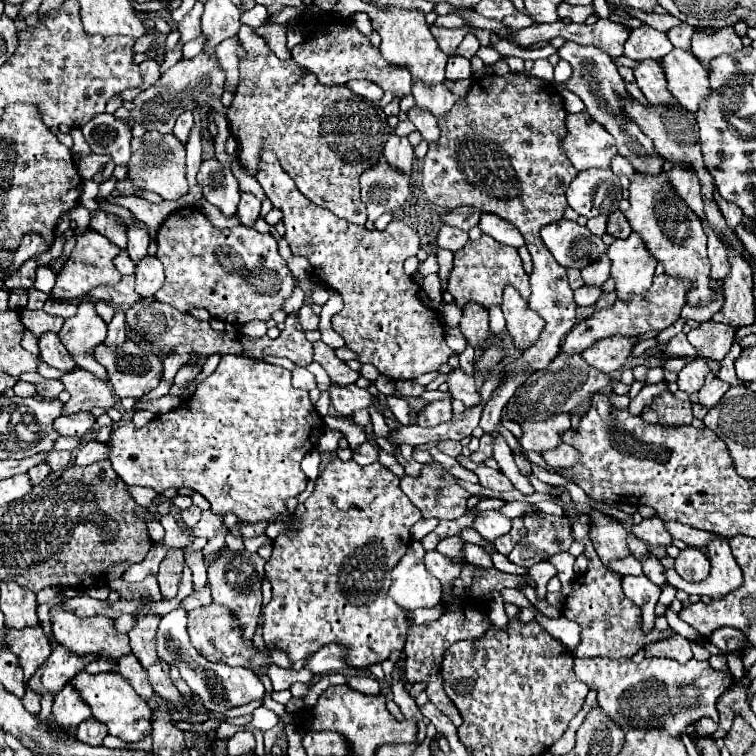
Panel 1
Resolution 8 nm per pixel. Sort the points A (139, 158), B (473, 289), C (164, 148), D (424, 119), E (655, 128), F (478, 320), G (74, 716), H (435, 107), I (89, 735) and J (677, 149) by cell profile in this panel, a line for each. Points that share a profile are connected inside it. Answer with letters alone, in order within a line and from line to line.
A C
B
D
E J
F
G
H
I

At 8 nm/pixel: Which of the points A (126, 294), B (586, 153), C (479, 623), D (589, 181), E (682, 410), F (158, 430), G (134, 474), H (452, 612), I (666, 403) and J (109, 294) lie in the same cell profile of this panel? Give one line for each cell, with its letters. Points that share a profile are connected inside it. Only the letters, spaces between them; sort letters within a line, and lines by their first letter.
A J
B
C H
D
E I
F G

